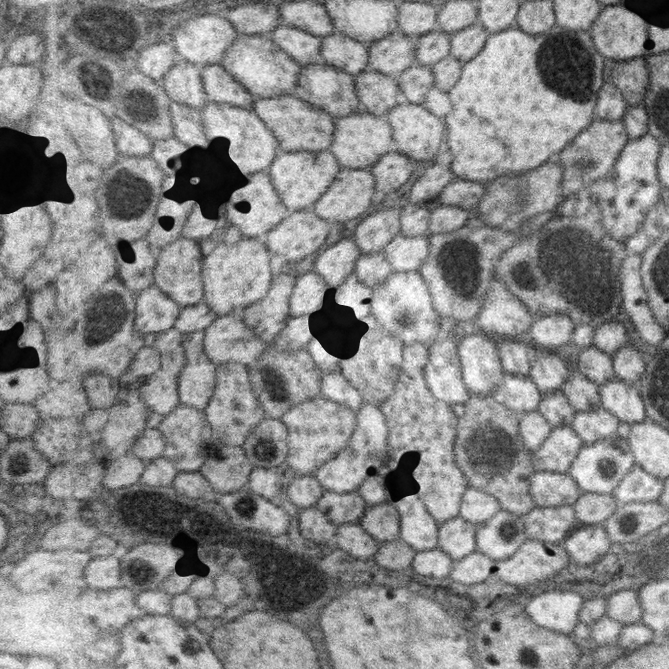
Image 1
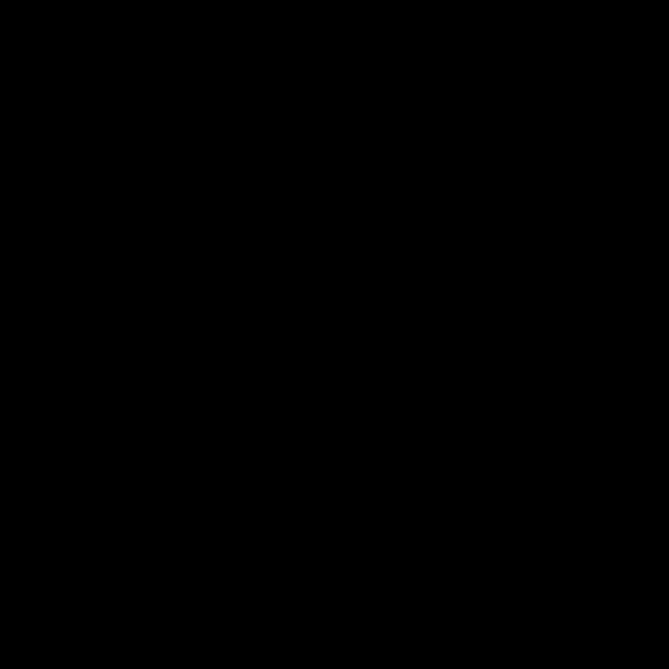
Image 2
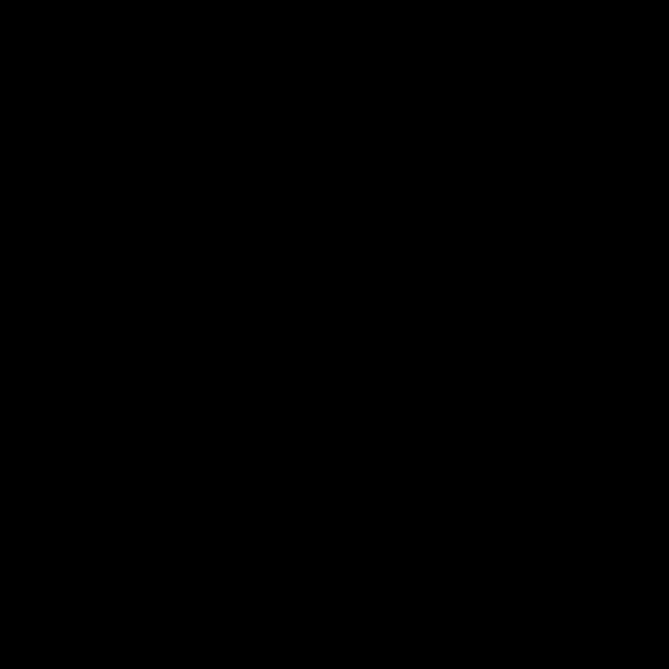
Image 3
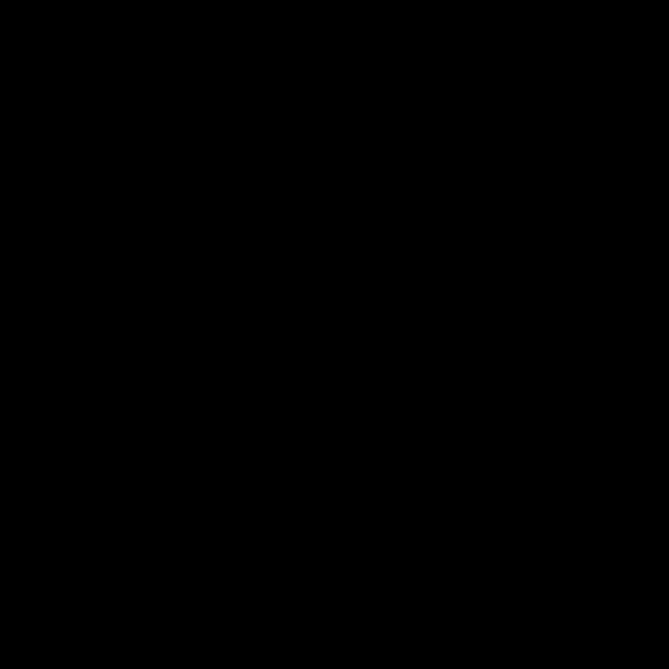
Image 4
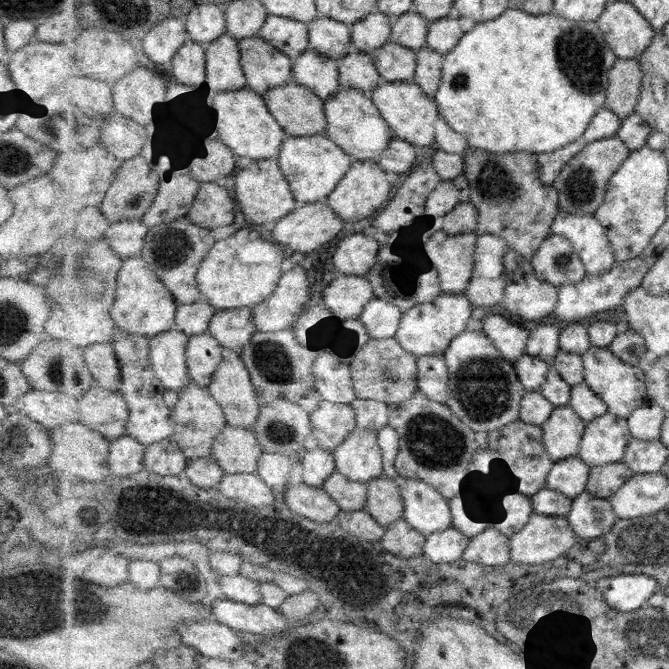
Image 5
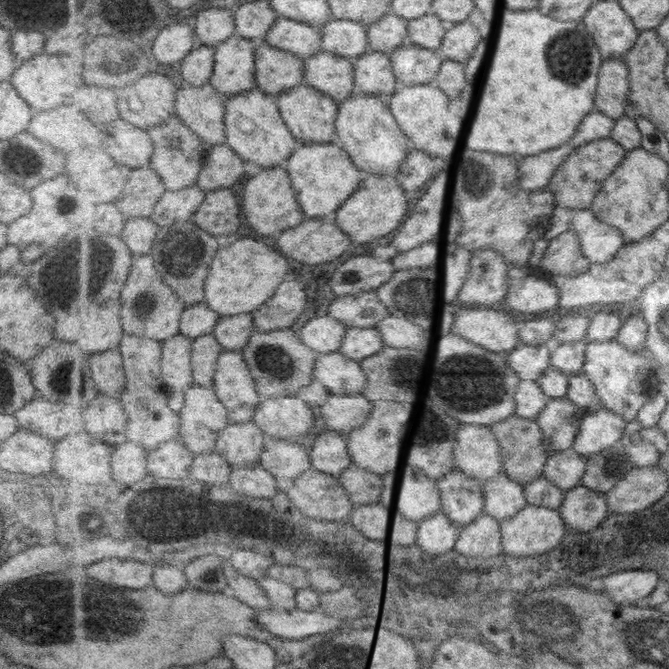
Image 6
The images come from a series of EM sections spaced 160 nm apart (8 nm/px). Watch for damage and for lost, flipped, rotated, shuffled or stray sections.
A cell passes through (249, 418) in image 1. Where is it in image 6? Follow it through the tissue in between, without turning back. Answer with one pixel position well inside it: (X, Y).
(233, 382)

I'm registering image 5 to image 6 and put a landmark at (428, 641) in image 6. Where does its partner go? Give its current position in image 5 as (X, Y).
(435, 640)

